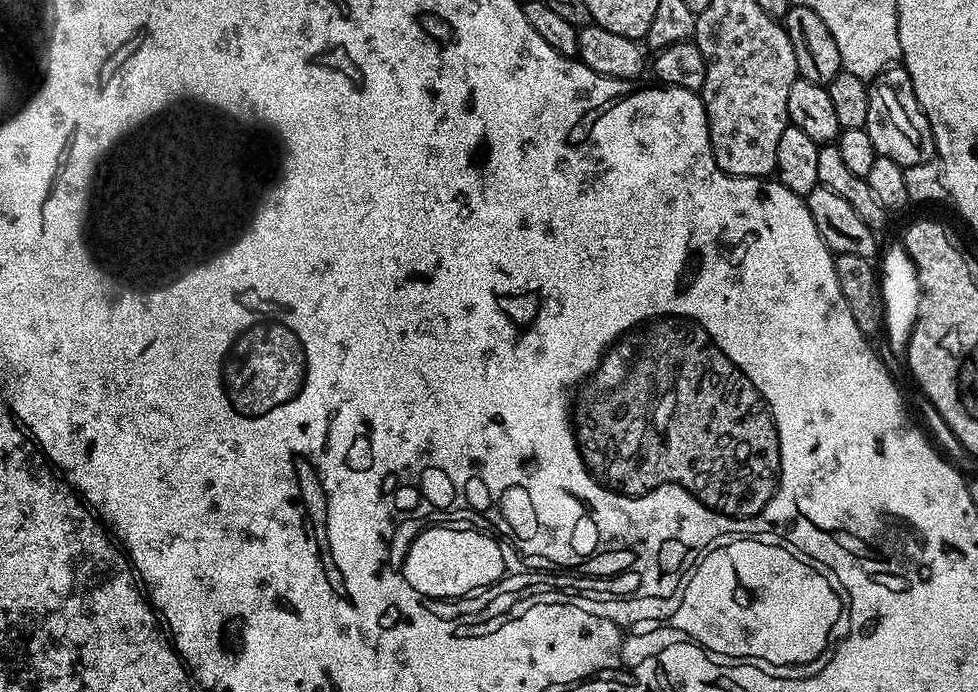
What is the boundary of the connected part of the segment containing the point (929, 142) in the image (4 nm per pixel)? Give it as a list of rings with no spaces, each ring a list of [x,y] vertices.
[[[893,66],[878,74],[868,84],[868,93],[870,110],[866,114],[864,128],[870,134],[870,142],[874,142],[877,156],[890,158],[890,162],[898,162],[903,169],[918,166],[918,162],[926,162],[936,156],[936,143],[930,122],[922,106],[918,106],[910,74],[905,68]]]

